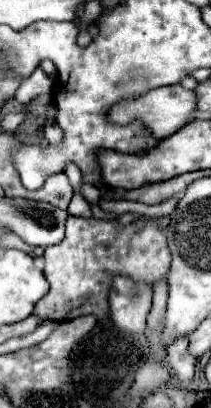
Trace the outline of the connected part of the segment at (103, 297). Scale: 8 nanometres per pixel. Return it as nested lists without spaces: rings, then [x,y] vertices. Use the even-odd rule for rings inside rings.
[[[68,216],[64,240],[56,246],[48,246],[44,252],[44,276],[50,284],[50,292],[36,304],[34,316],[40,318],[40,324],[74,320],[88,314],[102,322],[110,316],[108,294],[114,276],[120,274],[134,282],[154,286],[166,278],[168,270],[170,250],[166,244],[166,232],[158,228],[154,220],[120,228],[116,222],[108,220]]]

